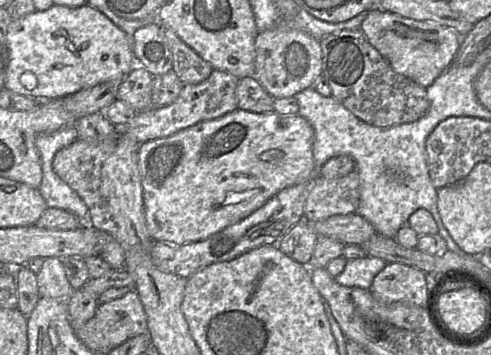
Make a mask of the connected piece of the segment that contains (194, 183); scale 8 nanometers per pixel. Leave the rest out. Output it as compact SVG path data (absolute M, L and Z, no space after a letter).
M237 108L173 135L140 143L138 167L149 235L154 241L180 246L206 240L243 220L284 188L314 178L313 141L313 127L299 114L255 113Z

